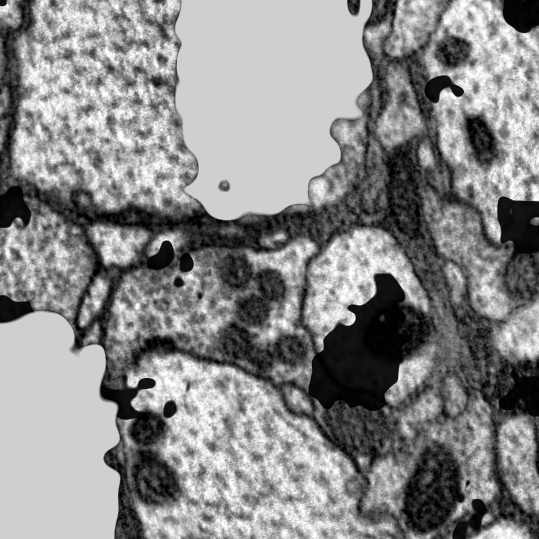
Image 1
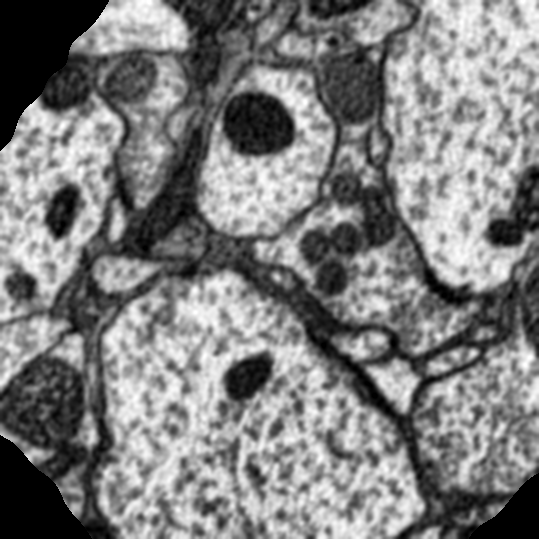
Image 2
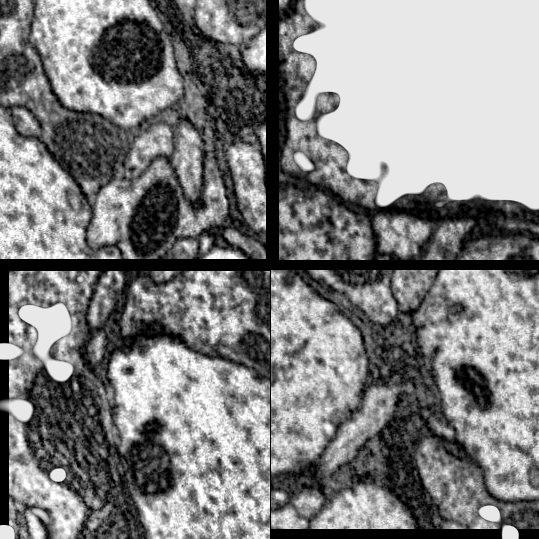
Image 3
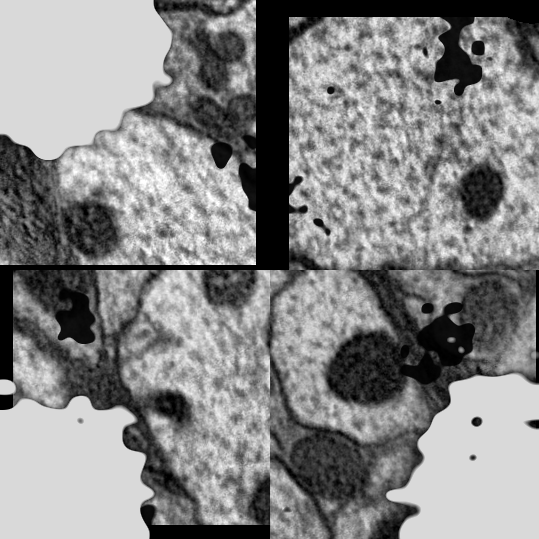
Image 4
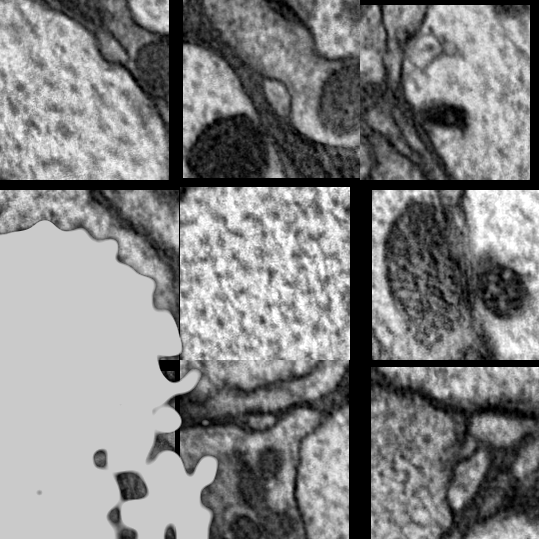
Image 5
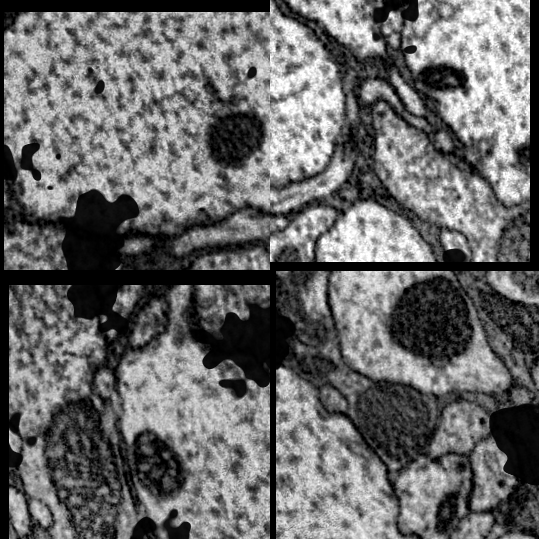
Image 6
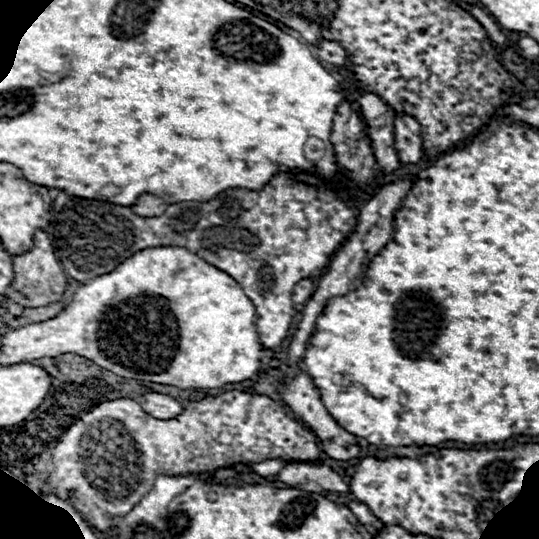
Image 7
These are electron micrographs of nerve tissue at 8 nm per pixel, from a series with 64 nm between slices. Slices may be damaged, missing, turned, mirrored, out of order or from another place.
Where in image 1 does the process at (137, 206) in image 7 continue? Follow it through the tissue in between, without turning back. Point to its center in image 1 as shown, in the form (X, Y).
(296, 400)

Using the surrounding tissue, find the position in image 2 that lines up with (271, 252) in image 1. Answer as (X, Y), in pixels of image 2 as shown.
(293, 270)

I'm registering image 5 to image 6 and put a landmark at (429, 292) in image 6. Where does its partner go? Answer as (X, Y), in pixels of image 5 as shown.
(231, 128)

